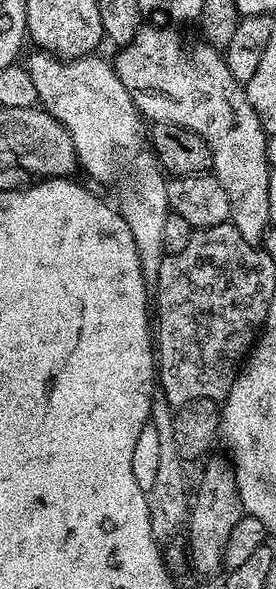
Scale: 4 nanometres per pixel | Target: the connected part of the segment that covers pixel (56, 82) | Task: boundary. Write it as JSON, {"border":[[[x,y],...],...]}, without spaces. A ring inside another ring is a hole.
{"border":[[[35,52],[28,58],[26,73],[36,90],[39,105],[53,114],[64,126],[68,139],[72,141],[72,150],[76,161],[96,182],[117,181],[116,169],[120,166],[124,154],[132,154],[146,142],[146,122],[126,92],[122,80],[118,80],[113,65],[103,62],[97,56],[85,56],[65,60],[47,52]]]}

